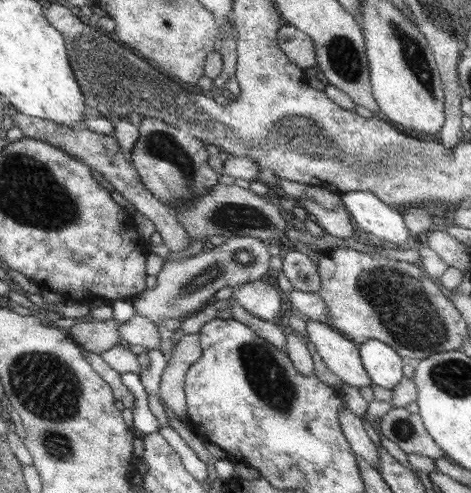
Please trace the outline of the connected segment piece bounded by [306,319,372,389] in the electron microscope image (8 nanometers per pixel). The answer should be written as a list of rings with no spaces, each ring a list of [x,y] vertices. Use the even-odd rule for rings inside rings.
[[[307,319],[306,328],[316,352],[344,385],[372,386],[369,371],[362,365],[360,345],[323,322]]]

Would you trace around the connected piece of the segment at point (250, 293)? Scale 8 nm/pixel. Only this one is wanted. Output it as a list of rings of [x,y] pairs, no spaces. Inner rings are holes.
[[[260,279],[240,285],[234,292],[234,298],[248,312],[266,321],[273,321],[282,306],[278,290]]]

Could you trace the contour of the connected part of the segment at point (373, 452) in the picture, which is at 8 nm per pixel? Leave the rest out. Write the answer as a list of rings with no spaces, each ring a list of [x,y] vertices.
[[[345,403],[339,419],[341,420],[342,430],[348,439],[350,447],[356,452],[357,456],[374,469],[380,469],[381,458],[379,458],[379,451],[367,436],[361,418],[353,414]]]

